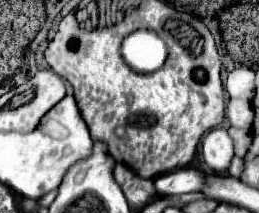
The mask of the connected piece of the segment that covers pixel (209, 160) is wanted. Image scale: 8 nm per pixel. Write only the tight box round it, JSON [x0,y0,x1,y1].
[202,127,234,173]

